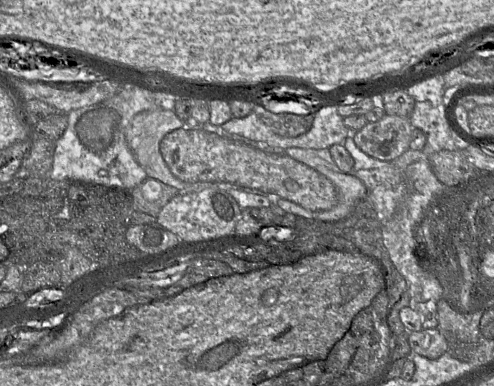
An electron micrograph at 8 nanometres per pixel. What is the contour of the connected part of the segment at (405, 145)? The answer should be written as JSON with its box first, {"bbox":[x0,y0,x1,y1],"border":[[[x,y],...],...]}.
{"bbox":[352,114,413,161],"border":[[[385,114],[376,122],[367,124],[356,132],[352,132],[352,137],[357,147],[367,155],[380,161],[394,161],[409,149],[413,126],[409,117]]]}

